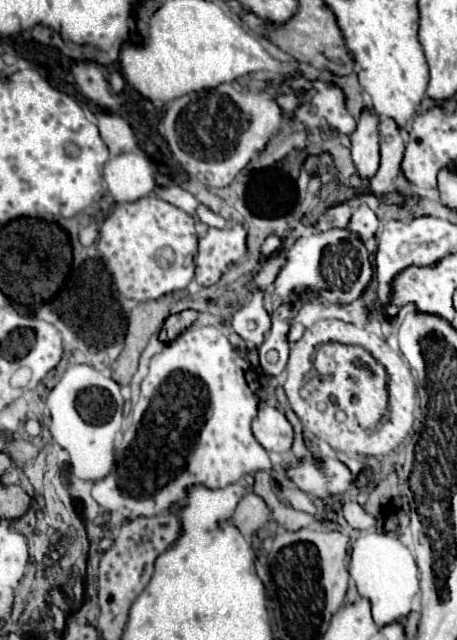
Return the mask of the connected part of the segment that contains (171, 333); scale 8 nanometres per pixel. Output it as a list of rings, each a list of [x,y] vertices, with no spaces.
[[[188,308],[188,310],[182,310],[182,312],[178,312],[178,314],[172,314],[172,316],[168,316],[166,318],[166,322],[164,322],[164,326],[162,326],[162,332],[160,332],[160,340],[162,342],[168,342],[168,340],[174,340],[180,332],[184,332],[196,318],[198,318],[198,310],[192,310],[192,308]]]

